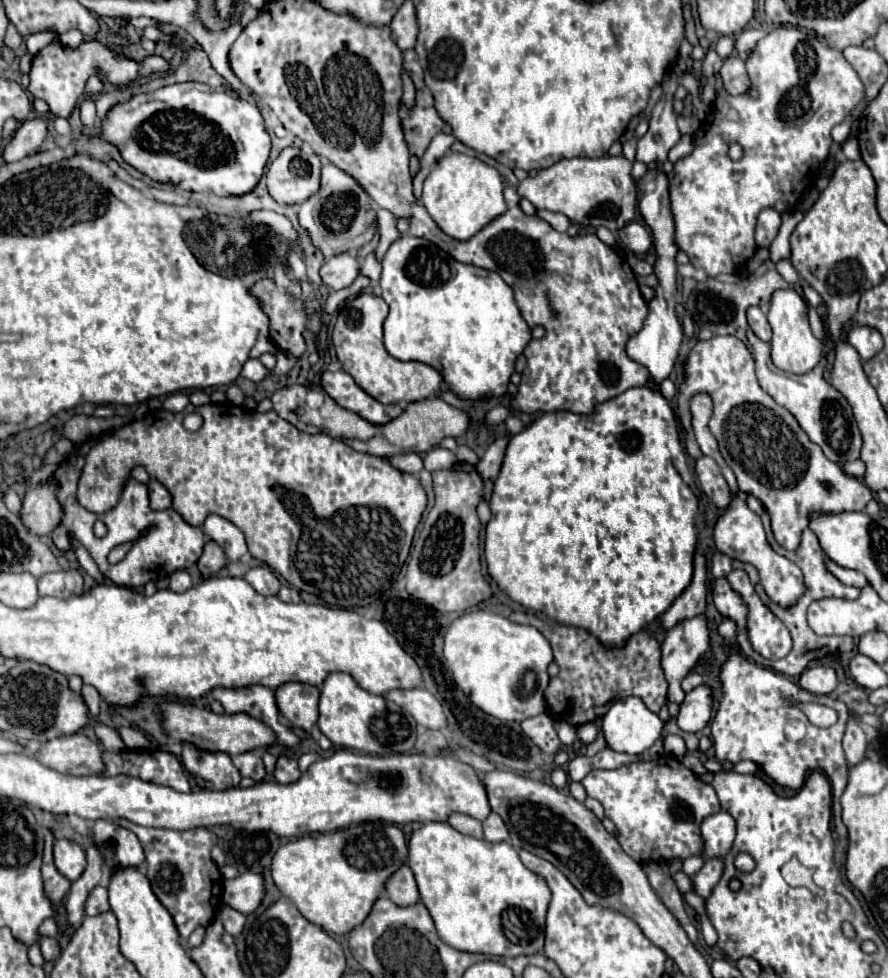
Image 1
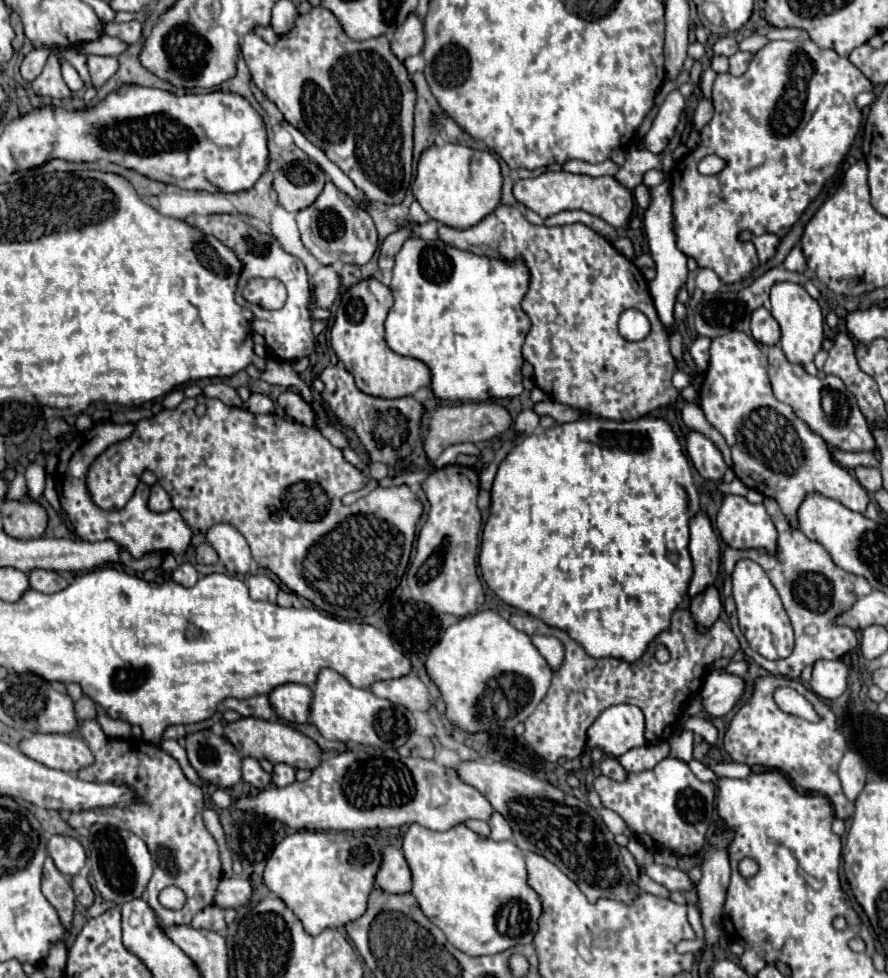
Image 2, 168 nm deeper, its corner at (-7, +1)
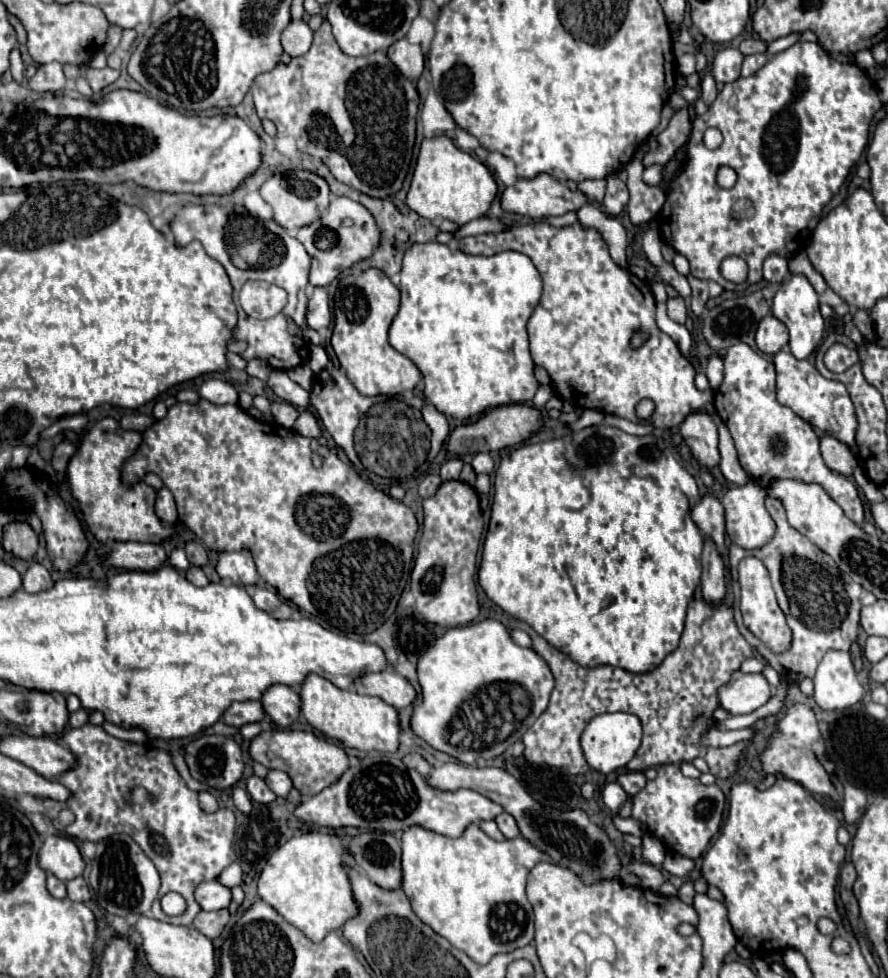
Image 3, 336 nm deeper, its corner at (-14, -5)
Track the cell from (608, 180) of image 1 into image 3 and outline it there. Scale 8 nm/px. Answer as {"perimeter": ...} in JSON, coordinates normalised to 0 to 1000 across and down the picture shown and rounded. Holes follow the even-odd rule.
{"perimeter":[[[607,178],[598,184],[584,184],[580,190],[573,190],[564,200],[564,211],[571,217],[580,217],[587,221],[596,221],[602,225],[618,223],[618,221],[634,221],[639,217],[650,217],[654,211],[663,209],[663,202],[652,194],[641,194],[636,188],[625,184],[618,178]]]}

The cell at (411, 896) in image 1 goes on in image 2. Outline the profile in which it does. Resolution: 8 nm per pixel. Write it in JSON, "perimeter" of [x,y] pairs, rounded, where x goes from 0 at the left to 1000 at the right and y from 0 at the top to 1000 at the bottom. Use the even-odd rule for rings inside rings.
{"perimeter":[[[430,865],[428,871],[430,871],[430,881],[423,892],[423,904],[432,912],[441,912],[441,914],[462,912],[464,894],[457,883],[457,877],[453,875],[453,869],[444,865]]]}

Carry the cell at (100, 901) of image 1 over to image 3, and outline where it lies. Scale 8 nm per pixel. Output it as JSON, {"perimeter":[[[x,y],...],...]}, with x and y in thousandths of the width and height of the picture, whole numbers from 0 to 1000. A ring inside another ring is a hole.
{"perimeter":[[[87,896],[87,898],[75,902],[75,916],[82,922],[98,922],[98,920],[102,920],[102,912],[100,912],[100,906],[98,906],[93,896]]]}

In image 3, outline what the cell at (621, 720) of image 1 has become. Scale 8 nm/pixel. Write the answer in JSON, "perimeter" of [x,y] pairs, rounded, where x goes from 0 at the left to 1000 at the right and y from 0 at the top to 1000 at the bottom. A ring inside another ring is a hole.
{"perimeter":[[[688,728],[688,730],[675,730],[661,740],[661,744],[654,751],[654,763],[663,783],[677,791],[686,791],[693,789],[695,785],[706,783],[706,779],[715,773],[717,765],[722,763],[722,755],[724,755],[724,746],[715,730]]]}

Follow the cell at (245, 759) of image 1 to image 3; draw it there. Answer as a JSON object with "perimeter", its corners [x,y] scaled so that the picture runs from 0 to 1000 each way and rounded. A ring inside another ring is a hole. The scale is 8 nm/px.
{"perimeter":[[[287,791],[278,798],[278,810],[283,812],[285,818],[289,818],[294,822],[303,822],[303,820],[310,818],[310,812],[303,808],[303,804],[298,802],[298,798],[292,796],[292,793],[287,793]]]}

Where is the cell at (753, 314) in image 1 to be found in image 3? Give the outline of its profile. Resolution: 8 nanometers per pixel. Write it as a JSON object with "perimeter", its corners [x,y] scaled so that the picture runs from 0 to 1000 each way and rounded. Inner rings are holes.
{"perimeter":[[[861,323],[855,329],[852,335],[852,354],[859,362],[873,362],[886,354],[889,342],[882,329],[877,329],[873,323]]]}

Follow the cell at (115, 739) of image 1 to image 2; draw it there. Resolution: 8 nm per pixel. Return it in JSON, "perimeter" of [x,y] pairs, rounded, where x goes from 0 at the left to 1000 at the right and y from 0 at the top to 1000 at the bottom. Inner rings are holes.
{"perimeter":[[[92,712],[86,720],[83,720],[83,726],[86,726],[86,732],[88,736],[104,736],[108,734],[108,726],[106,726],[106,718],[97,712]]]}

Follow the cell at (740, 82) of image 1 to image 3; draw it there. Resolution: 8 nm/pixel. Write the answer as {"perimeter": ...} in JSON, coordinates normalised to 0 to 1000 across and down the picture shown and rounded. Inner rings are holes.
{"perimeter":[[[848,55],[848,57],[839,57],[839,61],[837,61],[837,70],[834,70],[834,78],[841,80],[841,78],[850,76],[855,70],[857,70],[857,65],[855,65],[855,61],[852,61],[850,55]]]}

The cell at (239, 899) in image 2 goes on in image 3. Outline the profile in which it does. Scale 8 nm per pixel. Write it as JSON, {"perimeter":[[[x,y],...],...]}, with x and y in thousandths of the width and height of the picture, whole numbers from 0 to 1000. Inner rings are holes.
{"perimeter":[[[229,902],[224,910],[220,910],[220,920],[229,930],[249,930],[258,928],[260,924],[260,910],[251,904],[242,902]]]}

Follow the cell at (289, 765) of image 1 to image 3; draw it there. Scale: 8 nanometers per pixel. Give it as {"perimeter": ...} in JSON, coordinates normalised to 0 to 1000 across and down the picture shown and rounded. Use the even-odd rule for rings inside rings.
{"perimeter":[[[303,787],[298,800],[301,800],[301,804],[303,804],[312,814],[316,814],[316,816],[323,816],[323,812],[325,812],[328,806],[330,806],[328,796],[325,796],[319,787]]]}

